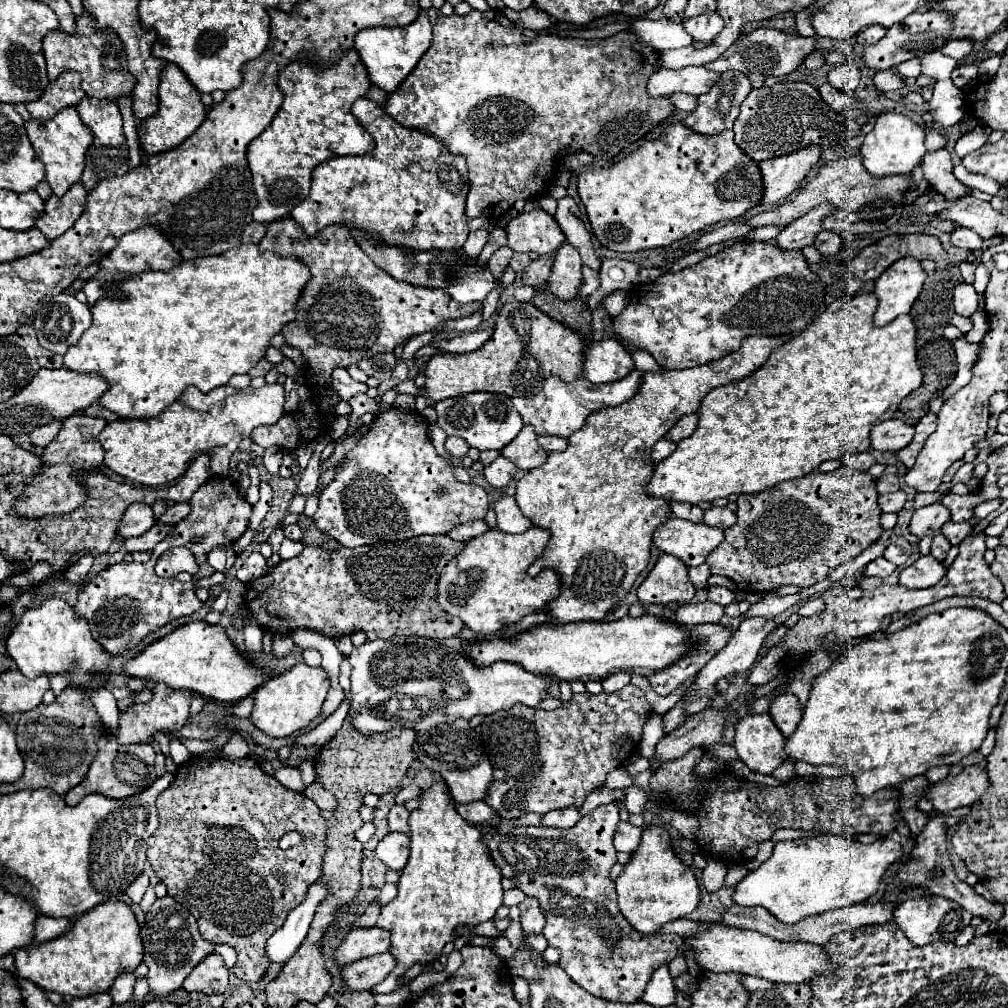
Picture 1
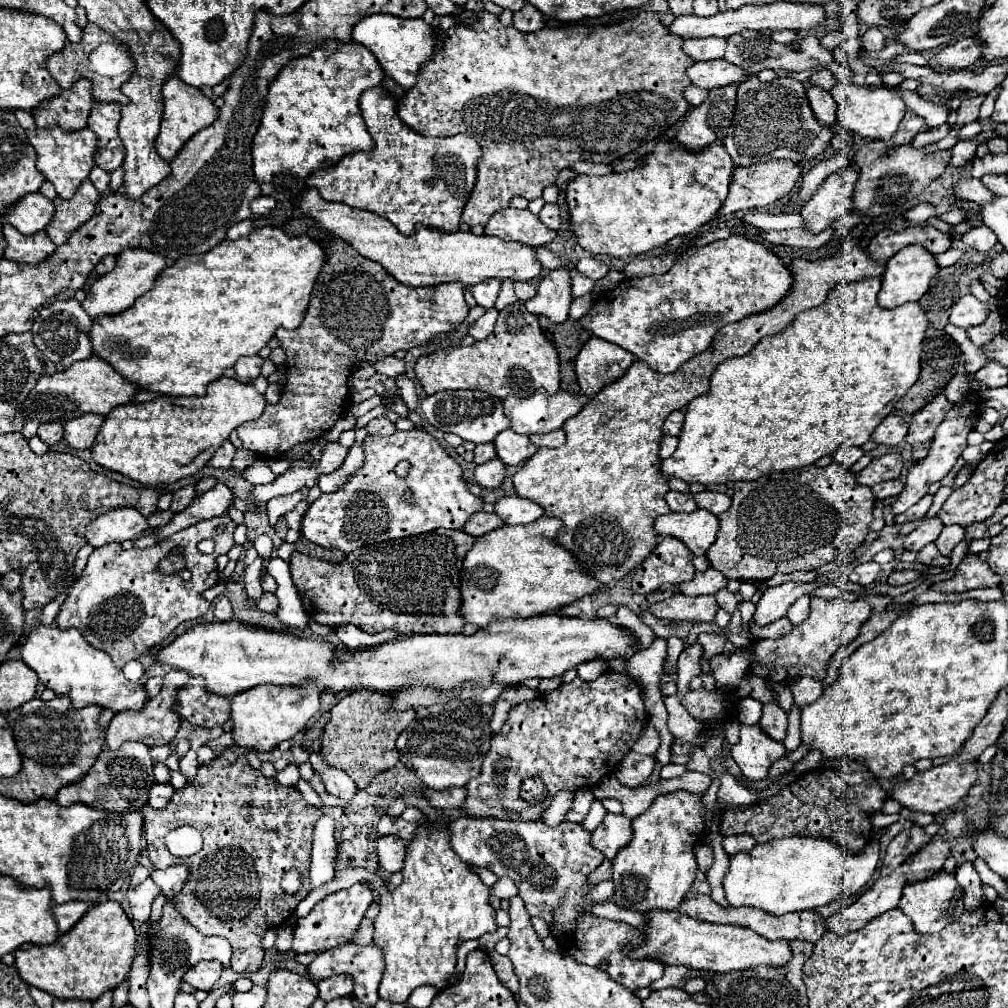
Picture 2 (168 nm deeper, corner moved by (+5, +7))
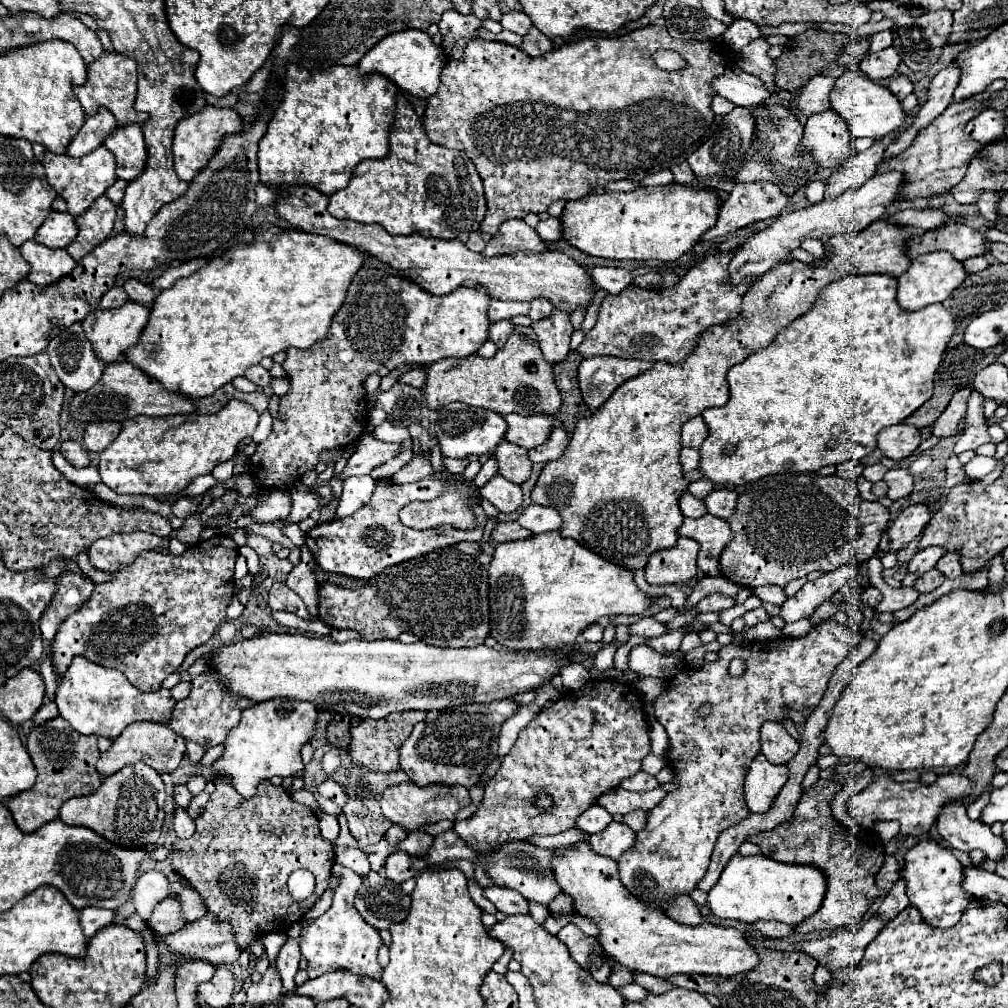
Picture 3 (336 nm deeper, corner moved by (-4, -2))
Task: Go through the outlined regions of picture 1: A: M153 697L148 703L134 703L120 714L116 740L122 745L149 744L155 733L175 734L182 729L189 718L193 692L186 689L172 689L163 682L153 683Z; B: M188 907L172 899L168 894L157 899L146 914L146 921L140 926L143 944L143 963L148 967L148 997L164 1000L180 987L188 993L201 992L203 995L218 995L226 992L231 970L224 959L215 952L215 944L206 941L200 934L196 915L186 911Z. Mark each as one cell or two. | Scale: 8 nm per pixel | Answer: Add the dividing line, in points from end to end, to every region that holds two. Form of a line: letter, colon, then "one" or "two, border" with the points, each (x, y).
A: one
B: two, border (215, 952), (209, 953), (185, 977), (181, 984), (182, 986)

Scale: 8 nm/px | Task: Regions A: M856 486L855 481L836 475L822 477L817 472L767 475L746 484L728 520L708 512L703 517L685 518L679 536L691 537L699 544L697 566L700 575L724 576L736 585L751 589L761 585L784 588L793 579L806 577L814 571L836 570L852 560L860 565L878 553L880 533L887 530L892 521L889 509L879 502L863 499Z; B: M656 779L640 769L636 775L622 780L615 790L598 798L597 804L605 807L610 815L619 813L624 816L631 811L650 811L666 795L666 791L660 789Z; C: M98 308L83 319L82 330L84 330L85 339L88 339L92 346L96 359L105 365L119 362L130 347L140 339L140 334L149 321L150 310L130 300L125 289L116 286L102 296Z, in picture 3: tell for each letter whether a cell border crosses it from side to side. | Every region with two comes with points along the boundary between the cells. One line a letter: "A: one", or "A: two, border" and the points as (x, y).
A: two, border (727, 520), (730, 529), (730, 540), (723, 547), (719, 555), (719, 567), (722, 575)
B: two, border (658, 785), (656, 788), (644, 791), (629, 791), (619, 786)
C: two, border (129, 300), (120, 306), (99, 309)

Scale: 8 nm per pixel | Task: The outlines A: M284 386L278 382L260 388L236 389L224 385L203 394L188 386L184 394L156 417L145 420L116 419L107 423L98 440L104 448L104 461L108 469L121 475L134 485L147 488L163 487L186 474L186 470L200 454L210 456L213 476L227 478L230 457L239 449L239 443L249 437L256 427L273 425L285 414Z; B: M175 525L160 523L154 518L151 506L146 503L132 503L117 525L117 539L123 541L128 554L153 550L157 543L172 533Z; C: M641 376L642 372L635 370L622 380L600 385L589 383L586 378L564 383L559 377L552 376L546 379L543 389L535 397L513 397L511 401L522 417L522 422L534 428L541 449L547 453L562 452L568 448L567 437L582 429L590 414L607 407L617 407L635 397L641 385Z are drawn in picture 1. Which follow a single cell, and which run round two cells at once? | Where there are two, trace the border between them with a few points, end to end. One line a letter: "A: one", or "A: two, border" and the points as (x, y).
A: one
B: two, border (157, 520), (140, 535), (122, 540)
C: two, border (537, 436), (548, 434), (566, 438)

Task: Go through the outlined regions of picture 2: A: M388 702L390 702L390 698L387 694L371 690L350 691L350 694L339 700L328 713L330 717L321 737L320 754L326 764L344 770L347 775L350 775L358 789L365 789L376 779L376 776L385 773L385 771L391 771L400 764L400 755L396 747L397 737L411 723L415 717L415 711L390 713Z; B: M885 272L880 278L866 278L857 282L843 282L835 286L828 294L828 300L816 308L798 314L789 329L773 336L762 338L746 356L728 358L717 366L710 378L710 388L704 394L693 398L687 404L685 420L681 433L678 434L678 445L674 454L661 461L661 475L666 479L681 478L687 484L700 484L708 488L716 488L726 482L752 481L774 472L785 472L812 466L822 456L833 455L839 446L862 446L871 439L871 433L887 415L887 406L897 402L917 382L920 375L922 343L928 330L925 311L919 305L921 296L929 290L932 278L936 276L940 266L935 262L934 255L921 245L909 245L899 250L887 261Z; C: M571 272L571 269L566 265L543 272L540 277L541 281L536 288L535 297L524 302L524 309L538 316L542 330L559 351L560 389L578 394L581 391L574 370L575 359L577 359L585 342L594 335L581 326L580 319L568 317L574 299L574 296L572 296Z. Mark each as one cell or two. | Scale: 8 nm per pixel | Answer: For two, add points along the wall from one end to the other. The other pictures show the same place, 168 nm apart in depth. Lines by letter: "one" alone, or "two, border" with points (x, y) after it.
A: one
B: two, border (880, 278), (880, 288), (876, 301), (882, 307), (892, 308), (913, 300), (918, 301)
C: two, border (567, 316), (560, 322), (555, 322), (541, 314), (538, 317)

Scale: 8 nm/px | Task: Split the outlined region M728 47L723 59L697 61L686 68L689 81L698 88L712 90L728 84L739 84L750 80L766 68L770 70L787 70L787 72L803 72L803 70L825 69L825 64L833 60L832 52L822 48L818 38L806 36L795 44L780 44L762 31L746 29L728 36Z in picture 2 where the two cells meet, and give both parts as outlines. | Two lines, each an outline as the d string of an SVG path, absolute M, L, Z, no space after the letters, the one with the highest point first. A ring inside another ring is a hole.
M746 29L728 36L728 47L723 60L739 66L744 71L744 81L766 68L770 70L787 70L787 72L803 72L803 70L825 69L825 64L833 60L832 52L822 48L818 38L806 36L795 44L780 44L762 31Z
M723 59L694 62L686 68L685 74L691 84L706 90L728 86L728 84L738 85L744 81L742 68L729 64Z

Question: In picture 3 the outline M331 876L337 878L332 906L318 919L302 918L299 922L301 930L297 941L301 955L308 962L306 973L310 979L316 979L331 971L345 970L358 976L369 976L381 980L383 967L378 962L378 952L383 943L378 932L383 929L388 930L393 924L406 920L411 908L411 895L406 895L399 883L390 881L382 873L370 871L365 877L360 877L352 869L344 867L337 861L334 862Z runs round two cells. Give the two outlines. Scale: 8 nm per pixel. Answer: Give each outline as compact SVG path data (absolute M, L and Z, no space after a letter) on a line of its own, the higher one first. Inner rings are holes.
M337 861L334 862L331 876L337 878L332 906L318 919L302 918L299 922L301 930L297 941L301 955L308 962L306 973L310 979L316 979L331 971L345 970L358 976L369 976L381 980L383 967L378 962L378 952L383 945L381 936L379 931L365 923L354 905L356 891L363 877Z
M370 871L363 877L354 899L354 905L365 923L377 931L388 930L390 926L406 920L411 908L411 895L402 891L399 883L387 879L382 873Z

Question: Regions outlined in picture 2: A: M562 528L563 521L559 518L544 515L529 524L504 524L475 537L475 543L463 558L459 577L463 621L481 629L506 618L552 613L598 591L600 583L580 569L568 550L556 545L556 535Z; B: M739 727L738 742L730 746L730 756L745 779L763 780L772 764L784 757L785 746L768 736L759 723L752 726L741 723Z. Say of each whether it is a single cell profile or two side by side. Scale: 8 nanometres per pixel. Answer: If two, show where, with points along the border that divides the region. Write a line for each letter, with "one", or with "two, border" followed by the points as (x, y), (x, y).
A: one
B: one

